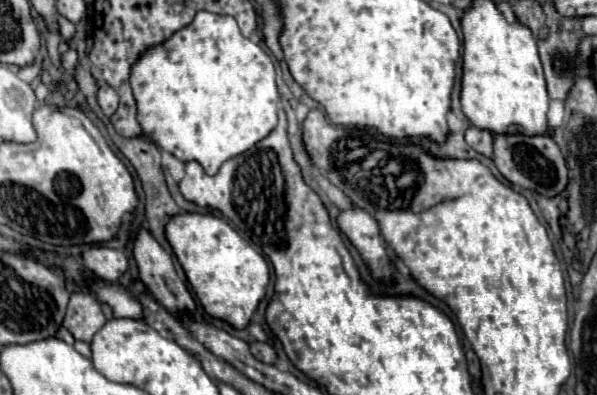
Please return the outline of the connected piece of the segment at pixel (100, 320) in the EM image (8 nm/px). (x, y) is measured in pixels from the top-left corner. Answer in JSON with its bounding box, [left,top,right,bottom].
[64,290,106,342]

